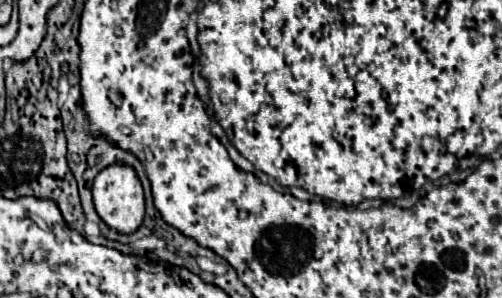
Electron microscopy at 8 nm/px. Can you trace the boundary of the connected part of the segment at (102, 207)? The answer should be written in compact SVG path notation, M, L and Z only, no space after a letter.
M114 162L104 170L100 170L98 176L94 178L92 194L94 194L96 212L110 228L114 228L120 234L130 234L138 230L138 226L144 220L144 188L132 166L124 162Z

